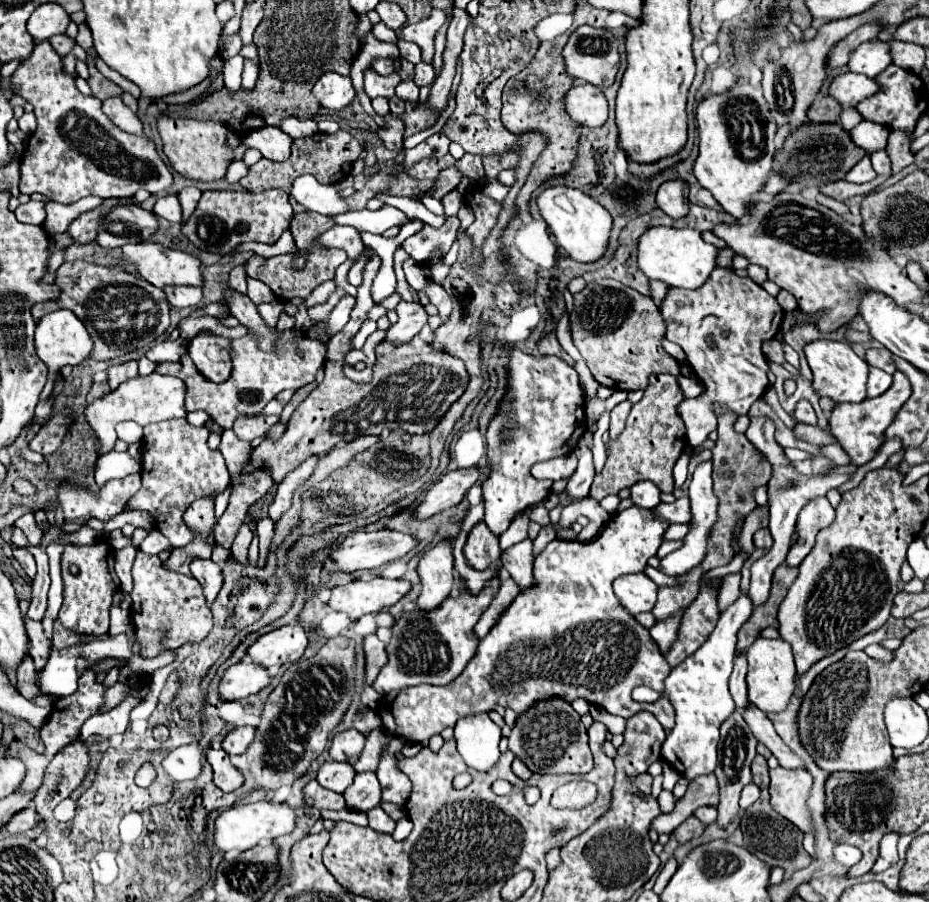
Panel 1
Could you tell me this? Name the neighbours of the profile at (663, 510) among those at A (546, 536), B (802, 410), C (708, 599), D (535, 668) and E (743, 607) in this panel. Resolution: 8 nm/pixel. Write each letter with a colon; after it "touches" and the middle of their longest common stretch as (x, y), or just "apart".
A: apart
B: apart
C: apart
D: touches (659, 519)
E: apart

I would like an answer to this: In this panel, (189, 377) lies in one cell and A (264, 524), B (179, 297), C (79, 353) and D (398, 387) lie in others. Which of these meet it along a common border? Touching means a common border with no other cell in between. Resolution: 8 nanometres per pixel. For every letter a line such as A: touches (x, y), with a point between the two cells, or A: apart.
A: apart
B: apart
C: apart
D: touches (325, 354)

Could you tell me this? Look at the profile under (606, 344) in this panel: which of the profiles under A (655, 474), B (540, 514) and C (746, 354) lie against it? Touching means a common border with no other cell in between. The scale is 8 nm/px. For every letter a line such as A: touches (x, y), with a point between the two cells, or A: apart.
A: touches (658, 372)
B: apart
C: touches (663, 320)

